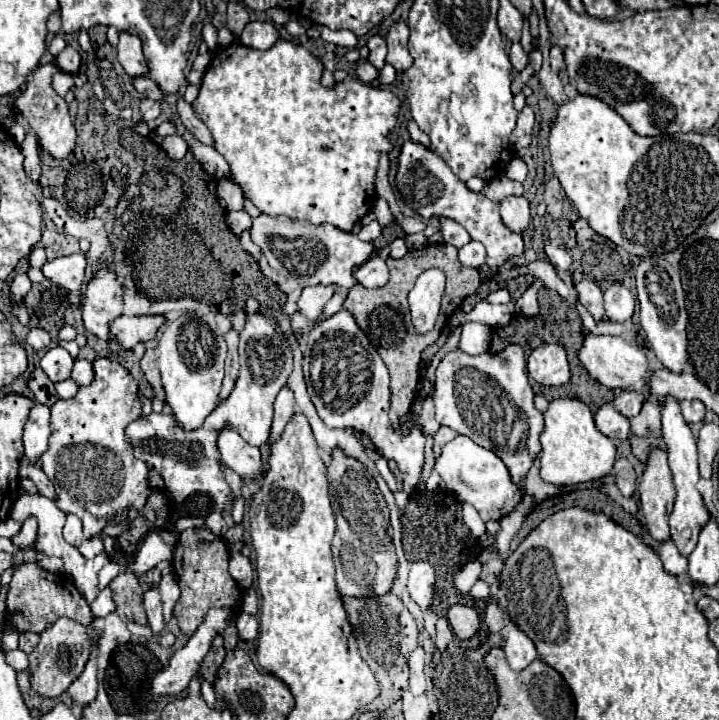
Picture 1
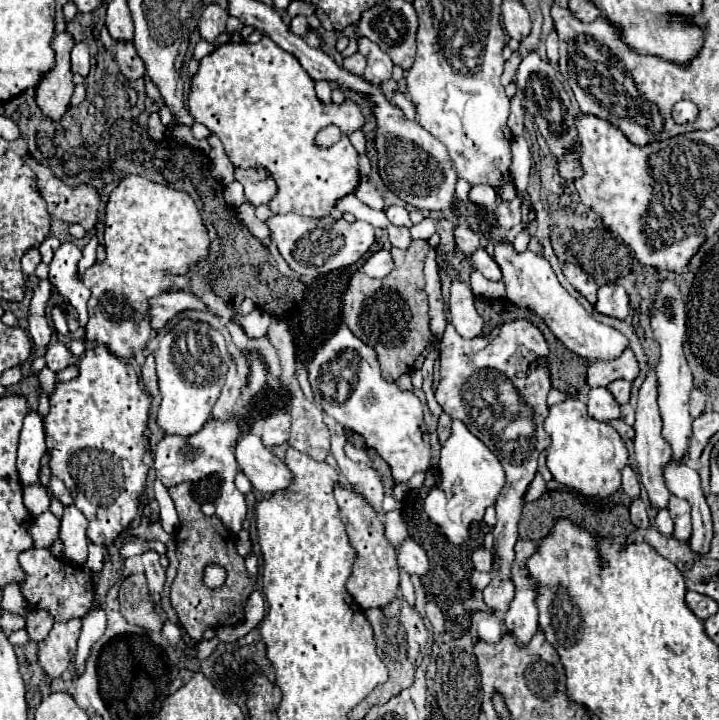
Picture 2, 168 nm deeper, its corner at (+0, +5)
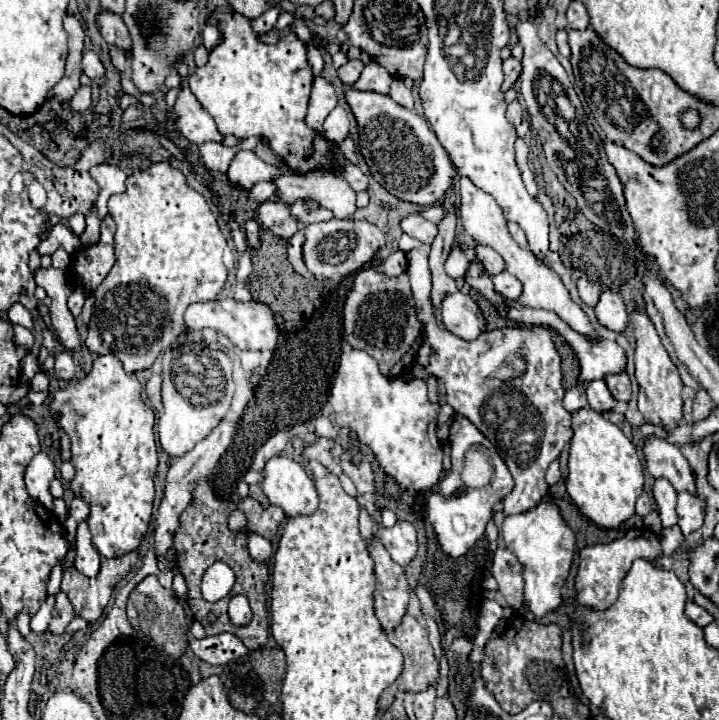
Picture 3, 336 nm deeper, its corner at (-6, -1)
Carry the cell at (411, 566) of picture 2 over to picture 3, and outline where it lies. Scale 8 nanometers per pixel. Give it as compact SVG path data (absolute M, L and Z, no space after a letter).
M398 520L392 528L382 528L378 536L396 564L406 566L416 556L416 530L410 522Z

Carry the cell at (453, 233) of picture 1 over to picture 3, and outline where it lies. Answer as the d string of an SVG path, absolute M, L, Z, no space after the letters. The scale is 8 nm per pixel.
M476 244L474 246L474 256L476 260L480 260L484 264L484 268L490 272L490 274L498 274L504 270L504 260L502 256L498 256L498 252L494 252L490 246L484 246L484 244Z

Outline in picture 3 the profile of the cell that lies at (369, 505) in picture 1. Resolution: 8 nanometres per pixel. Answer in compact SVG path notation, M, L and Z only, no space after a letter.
M374 536L368 542L368 552L374 560L374 574L376 574L376 590L374 590L374 612L386 632L394 630L406 608L410 598L408 580L404 568L390 560L384 544Z

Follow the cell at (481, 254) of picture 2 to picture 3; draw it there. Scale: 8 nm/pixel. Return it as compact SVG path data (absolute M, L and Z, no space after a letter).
M506 270L492 276L492 282L494 282L494 290L500 292L508 300L516 300L520 296L520 292L522 292L522 284L518 282L518 278L508 274Z

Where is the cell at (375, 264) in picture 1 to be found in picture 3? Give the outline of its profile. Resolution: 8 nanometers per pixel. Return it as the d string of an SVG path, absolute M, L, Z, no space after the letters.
M394 252L394 254L390 254L384 262L382 262L382 272L386 274L386 276L400 276L402 272L406 270L406 254L404 252Z

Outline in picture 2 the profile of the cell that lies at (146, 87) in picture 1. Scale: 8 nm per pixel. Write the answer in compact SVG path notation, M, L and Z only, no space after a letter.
M114 42L114 46L116 46L114 56L116 56L116 62L120 64L122 74L126 78L132 78L132 80L144 76L146 66L134 48L134 42Z

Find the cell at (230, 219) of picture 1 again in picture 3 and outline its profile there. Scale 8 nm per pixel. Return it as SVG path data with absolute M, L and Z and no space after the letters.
M282 172L272 182L276 184L276 198L286 206L292 206L300 198L314 196L322 208L330 208L332 204L336 218L348 218L356 210L356 192L338 172L310 172L310 176Z

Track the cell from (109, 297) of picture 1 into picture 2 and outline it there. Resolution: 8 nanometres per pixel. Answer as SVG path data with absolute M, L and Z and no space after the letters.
M138 174L120 180L108 196L104 214L104 246L108 256L102 264L88 268L82 280L92 292L84 340L106 344L118 358L132 358L154 336L148 300L156 294L188 286L188 270L210 254L210 236L190 194Z

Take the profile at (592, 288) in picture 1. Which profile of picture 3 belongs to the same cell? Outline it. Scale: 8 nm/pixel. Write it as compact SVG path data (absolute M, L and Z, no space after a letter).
M580 278L578 280L578 294L584 304L596 306L600 300L600 294L602 294L602 286L598 282L590 282L586 278Z

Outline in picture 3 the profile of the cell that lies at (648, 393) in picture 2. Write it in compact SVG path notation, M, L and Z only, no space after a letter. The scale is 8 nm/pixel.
M634 312L632 322L634 322L634 336L636 336L636 354L634 354L636 380L640 384L638 410L642 412L644 422L662 426L664 430L672 430L682 420L682 388L684 388L684 384L682 384L678 370L672 364L668 352L664 350L650 318L644 312Z

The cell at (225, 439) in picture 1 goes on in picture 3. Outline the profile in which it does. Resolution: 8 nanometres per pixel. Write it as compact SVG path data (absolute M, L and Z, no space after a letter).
M274 456L264 464L264 480L262 480L262 490L268 496L270 504L280 506L286 516L296 516L296 514L310 514L318 506L318 494L314 488L314 482L310 480L308 472L294 462L288 456Z

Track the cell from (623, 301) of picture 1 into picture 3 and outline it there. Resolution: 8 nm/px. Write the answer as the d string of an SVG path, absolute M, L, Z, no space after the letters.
M612 290L602 292L600 302L596 304L596 318L602 326L622 332L628 326L628 310L624 304L624 298Z

